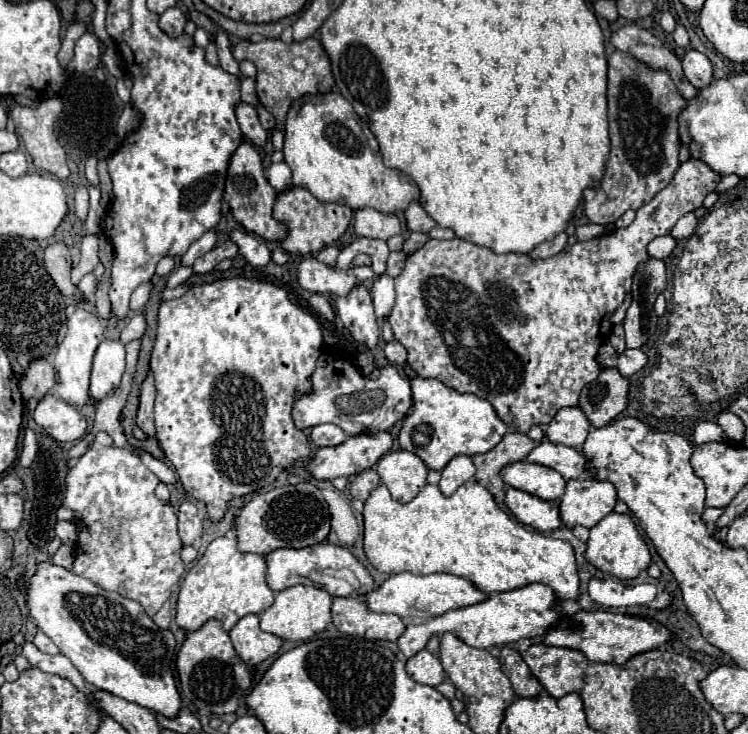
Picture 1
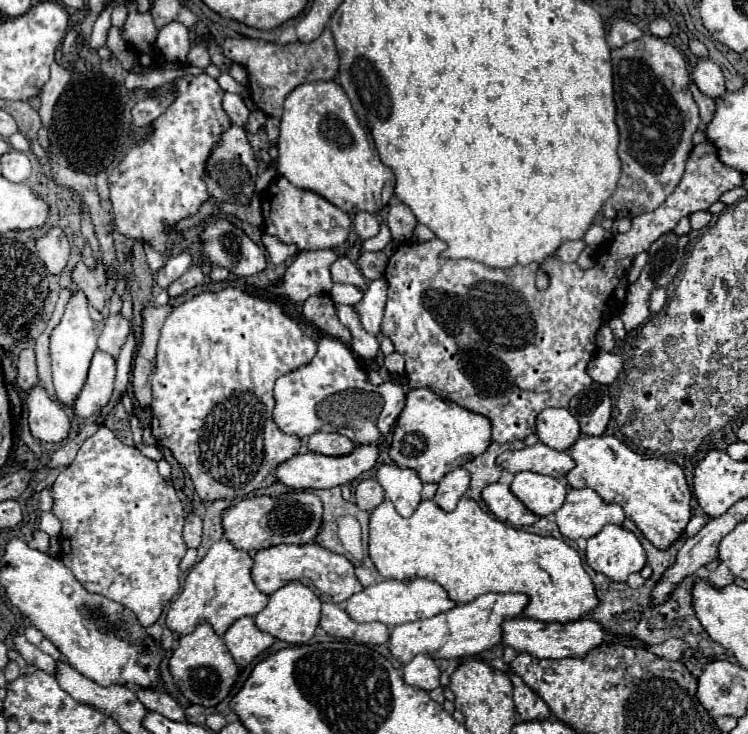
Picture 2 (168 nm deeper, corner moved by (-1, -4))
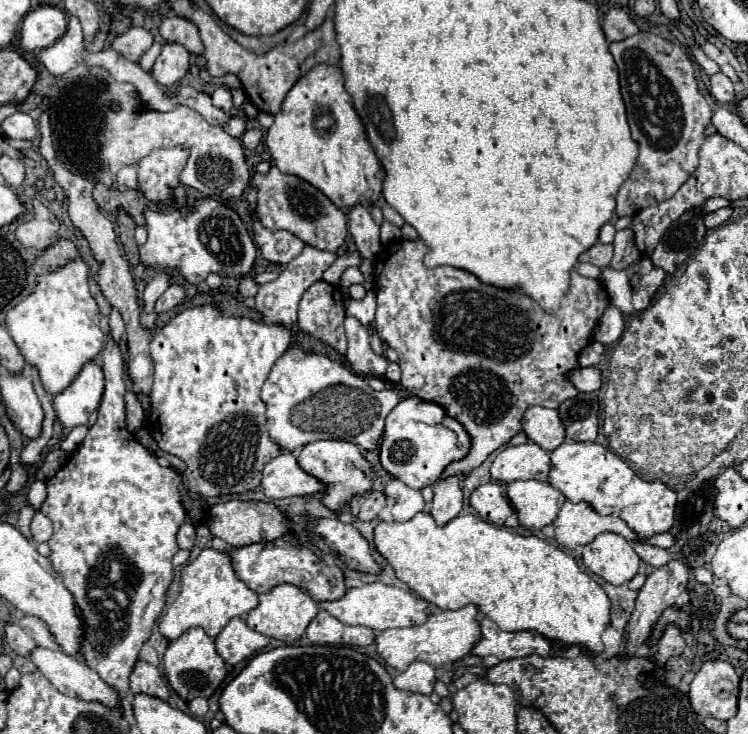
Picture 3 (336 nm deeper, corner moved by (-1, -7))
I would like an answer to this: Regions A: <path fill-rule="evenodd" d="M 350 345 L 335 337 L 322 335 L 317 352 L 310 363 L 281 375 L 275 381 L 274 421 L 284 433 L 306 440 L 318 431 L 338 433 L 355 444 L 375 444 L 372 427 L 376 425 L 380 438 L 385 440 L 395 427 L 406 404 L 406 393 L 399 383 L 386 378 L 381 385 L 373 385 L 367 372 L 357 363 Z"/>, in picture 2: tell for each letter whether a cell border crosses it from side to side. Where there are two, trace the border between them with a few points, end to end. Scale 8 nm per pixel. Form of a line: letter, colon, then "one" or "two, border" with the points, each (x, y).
A: one

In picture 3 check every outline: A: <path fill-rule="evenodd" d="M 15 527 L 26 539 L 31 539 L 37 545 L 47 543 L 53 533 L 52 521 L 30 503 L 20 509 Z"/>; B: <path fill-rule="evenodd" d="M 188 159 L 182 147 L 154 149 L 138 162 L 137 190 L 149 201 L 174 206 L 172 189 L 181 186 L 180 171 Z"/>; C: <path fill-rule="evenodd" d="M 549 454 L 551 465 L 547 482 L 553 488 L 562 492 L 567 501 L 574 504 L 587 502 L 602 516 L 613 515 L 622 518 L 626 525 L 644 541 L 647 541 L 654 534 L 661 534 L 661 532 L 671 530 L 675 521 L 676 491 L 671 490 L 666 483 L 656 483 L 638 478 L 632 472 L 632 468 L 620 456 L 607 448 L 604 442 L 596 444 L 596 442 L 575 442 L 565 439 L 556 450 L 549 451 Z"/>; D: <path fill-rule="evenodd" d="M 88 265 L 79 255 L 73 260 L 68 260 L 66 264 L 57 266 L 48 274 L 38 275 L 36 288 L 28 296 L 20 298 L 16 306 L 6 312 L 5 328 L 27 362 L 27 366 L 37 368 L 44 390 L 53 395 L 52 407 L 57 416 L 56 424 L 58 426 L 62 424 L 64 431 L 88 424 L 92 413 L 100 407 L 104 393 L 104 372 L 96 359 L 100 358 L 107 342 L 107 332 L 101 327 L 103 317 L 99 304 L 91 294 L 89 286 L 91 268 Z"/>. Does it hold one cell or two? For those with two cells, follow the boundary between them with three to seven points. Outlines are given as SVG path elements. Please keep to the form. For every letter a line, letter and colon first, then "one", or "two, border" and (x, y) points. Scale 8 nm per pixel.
A: two, border (36, 510), (29, 523), (31, 539)
B: one
C: one
D: two, border (95, 360), (89, 360), (64, 389), (53, 395)

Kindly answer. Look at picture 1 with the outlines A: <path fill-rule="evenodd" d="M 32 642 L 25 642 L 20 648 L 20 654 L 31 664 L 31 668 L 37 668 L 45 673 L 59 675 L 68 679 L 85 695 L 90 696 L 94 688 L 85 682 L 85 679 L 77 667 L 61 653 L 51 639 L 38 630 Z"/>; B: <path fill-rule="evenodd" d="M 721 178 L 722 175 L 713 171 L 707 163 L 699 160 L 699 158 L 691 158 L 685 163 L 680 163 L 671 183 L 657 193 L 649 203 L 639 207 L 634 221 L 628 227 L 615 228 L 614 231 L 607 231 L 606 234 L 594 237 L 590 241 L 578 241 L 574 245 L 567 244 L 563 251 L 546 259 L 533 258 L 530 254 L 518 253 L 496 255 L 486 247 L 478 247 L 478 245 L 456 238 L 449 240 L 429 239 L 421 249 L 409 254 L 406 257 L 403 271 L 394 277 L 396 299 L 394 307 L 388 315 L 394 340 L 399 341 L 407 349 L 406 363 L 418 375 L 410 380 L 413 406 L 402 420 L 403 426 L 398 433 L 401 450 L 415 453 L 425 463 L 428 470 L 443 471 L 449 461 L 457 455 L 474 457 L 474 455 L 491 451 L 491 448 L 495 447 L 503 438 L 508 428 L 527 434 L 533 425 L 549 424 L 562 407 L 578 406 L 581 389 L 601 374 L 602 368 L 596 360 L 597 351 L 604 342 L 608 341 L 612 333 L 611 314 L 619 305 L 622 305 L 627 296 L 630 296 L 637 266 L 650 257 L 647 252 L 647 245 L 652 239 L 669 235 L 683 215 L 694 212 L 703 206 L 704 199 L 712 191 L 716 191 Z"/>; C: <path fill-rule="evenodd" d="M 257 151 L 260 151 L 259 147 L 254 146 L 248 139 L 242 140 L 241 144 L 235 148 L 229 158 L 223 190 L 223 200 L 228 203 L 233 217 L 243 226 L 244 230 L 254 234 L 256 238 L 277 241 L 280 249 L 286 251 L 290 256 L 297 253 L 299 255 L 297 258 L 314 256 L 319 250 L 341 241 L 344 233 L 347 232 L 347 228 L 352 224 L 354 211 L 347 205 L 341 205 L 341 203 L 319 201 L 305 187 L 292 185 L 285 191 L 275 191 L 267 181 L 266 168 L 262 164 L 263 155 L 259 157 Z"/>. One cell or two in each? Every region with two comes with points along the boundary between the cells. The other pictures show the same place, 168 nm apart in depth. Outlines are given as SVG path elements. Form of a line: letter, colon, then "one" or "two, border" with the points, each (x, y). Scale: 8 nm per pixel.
A: two, border (32, 641), (41, 651), (48, 654), (60, 652)
B: two, border (418, 376), (436, 378), (459, 392), (476, 394), (484, 398), (508, 427)
C: two, border (278, 192), (272, 204), (271, 214), (287, 230), (286, 235), (277, 241)

